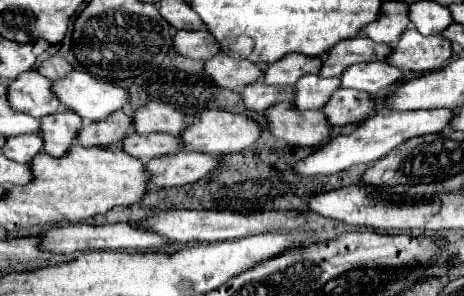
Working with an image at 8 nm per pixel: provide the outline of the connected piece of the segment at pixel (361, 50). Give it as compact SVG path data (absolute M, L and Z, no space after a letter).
M368 37L364 39L346 39L340 43L340 47L332 47L332 55L324 61L324 67L320 69L320 75L328 77L340 77L342 71L354 63L364 61L386 61L386 57L392 53L390 45L376 43Z

